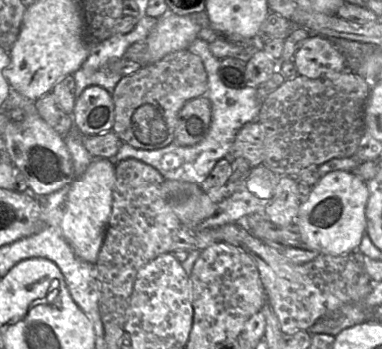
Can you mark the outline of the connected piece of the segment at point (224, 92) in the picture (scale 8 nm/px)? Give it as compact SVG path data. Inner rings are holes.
M197 38L190 44L188 50L202 59L208 76L206 96L212 102L212 122L207 137L194 146L183 147L173 141L170 145L156 150L138 149L123 142L112 160L118 163L134 158L157 169L165 179L201 185L219 160L230 158L238 131L246 123L257 120L262 104L256 96L257 87L235 89L223 83L219 76L220 59L212 54L207 41Z

